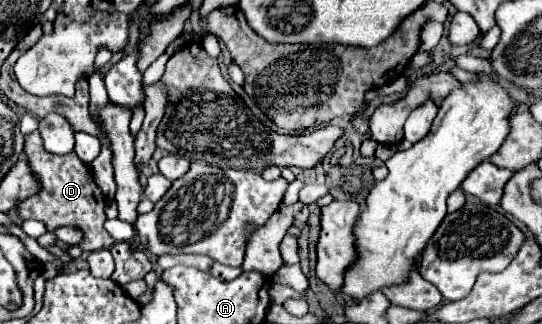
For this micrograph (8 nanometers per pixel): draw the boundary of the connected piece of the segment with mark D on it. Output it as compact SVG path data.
M38 131L26 135L24 153L26 153L26 161L30 165L34 177L38 177L40 191L34 197L28 197L26 201L20 201L16 205L18 217L24 221L26 219L42 221L48 231L56 231L58 227L80 229L84 233L84 241L80 245L84 251L110 249L114 245L114 239L104 229L104 221L106 221L104 205L106 205L106 201L104 201L104 195L98 189L98 185L94 183L88 165L84 161L80 161L74 151L68 155L46 153L46 149L42 147L42 139L40 139Z

